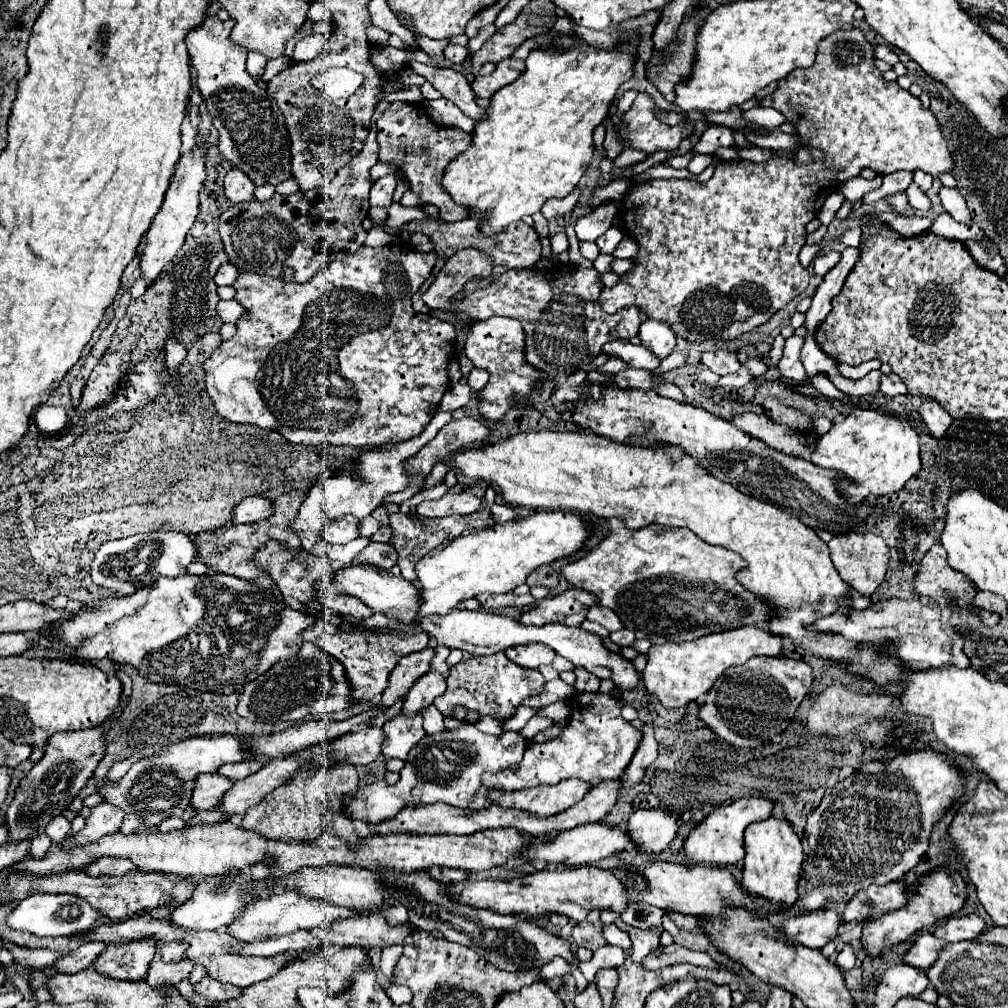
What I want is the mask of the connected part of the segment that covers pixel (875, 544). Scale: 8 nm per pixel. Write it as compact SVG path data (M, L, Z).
M846 533L846 535L836 535L828 541L830 553L832 553L832 563L838 569L840 577L844 577L844 581L848 585L852 585L858 593L870 597L878 585L884 581L884 575L888 571L888 559L890 559L890 551L886 541L880 535L874 533Z

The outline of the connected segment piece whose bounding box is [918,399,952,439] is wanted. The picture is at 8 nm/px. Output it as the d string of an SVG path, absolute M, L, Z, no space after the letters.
M934 399L924 401L924 403L918 407L918 413L920 413L922 421L928 425L928 429L932 431L932 437L934 437L934 439L940 439L940 437L946 433L948 425L952 423L952 417L950 417Z

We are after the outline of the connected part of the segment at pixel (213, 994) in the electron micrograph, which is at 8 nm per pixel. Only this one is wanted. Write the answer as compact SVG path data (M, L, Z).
M204 977L200 983L194 985L194 989L198 993L202 993L208 1001L226 1001L230 997L238 997L242 993L242 989L232 987L232 985L224 985L220 981L214 981L210 977Z

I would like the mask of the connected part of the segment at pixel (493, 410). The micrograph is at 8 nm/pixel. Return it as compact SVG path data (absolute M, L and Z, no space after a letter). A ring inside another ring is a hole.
M494 317L486 321L476 321L468 333L464 355L474 363L474 367L480 367L490 373L490 381L486 383L486 387L476 393L478 415L486 421L500 421L516 399L530 399L532 403L546 403L554 393L556 383L546 373L542 373L540 369L532 367L526 361L524 331L522 331L520 321L516 319ZM536 385L540 385L540 389L534 389Z

